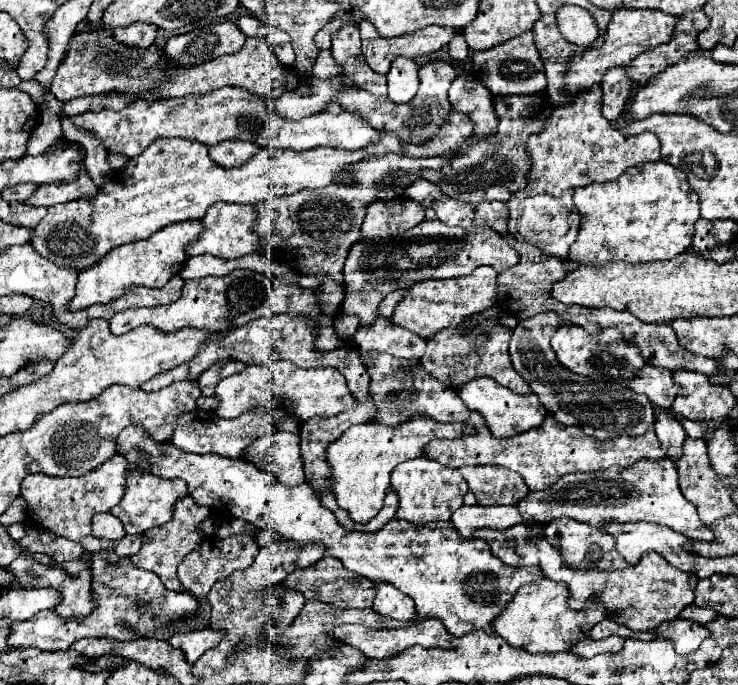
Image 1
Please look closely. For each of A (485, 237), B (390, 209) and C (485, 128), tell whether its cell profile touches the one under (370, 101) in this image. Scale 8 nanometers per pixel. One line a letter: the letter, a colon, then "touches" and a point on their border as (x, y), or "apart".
A: apart
B: apart
C: touches (448, 90)

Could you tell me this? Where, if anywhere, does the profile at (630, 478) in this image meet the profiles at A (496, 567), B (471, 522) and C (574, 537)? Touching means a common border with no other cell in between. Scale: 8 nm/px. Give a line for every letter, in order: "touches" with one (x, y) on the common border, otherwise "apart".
A: apart
B: touches (521, 515)
C: touches (577, 520)

